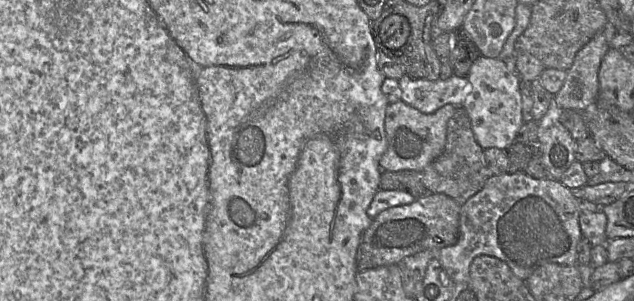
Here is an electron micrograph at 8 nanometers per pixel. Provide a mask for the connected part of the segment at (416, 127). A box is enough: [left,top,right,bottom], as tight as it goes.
[380,100,457,171]

